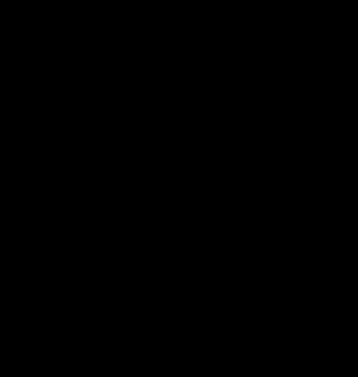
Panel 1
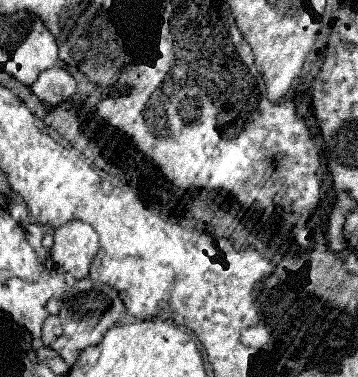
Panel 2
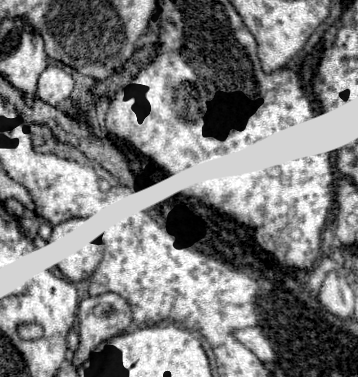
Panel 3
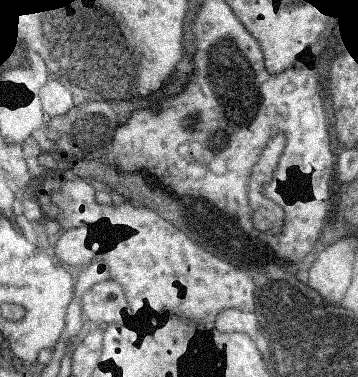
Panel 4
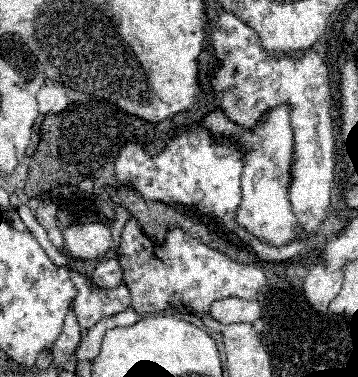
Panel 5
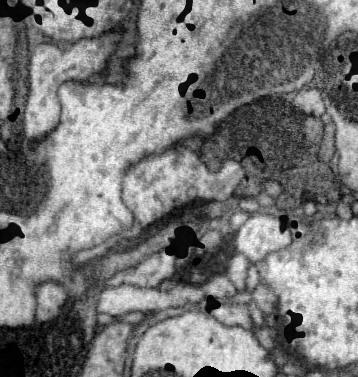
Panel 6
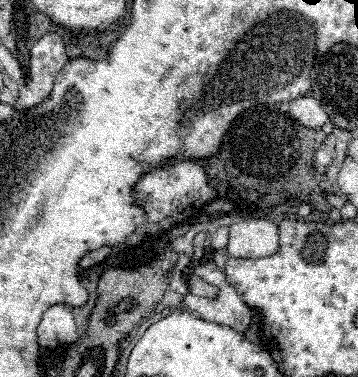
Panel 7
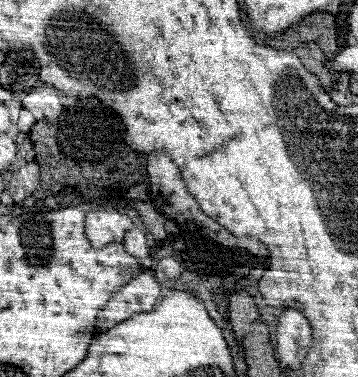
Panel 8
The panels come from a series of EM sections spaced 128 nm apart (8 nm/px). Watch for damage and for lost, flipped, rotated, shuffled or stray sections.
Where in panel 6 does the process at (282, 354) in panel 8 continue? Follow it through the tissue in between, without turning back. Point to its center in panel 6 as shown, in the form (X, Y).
(51, 298)

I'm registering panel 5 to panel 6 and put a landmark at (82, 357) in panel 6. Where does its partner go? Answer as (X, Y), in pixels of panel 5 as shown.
(275, 357)

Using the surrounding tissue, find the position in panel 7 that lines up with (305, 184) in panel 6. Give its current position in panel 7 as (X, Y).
(300, 192)

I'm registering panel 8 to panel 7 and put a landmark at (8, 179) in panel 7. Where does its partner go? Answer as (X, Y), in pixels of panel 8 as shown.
(354, 187)

